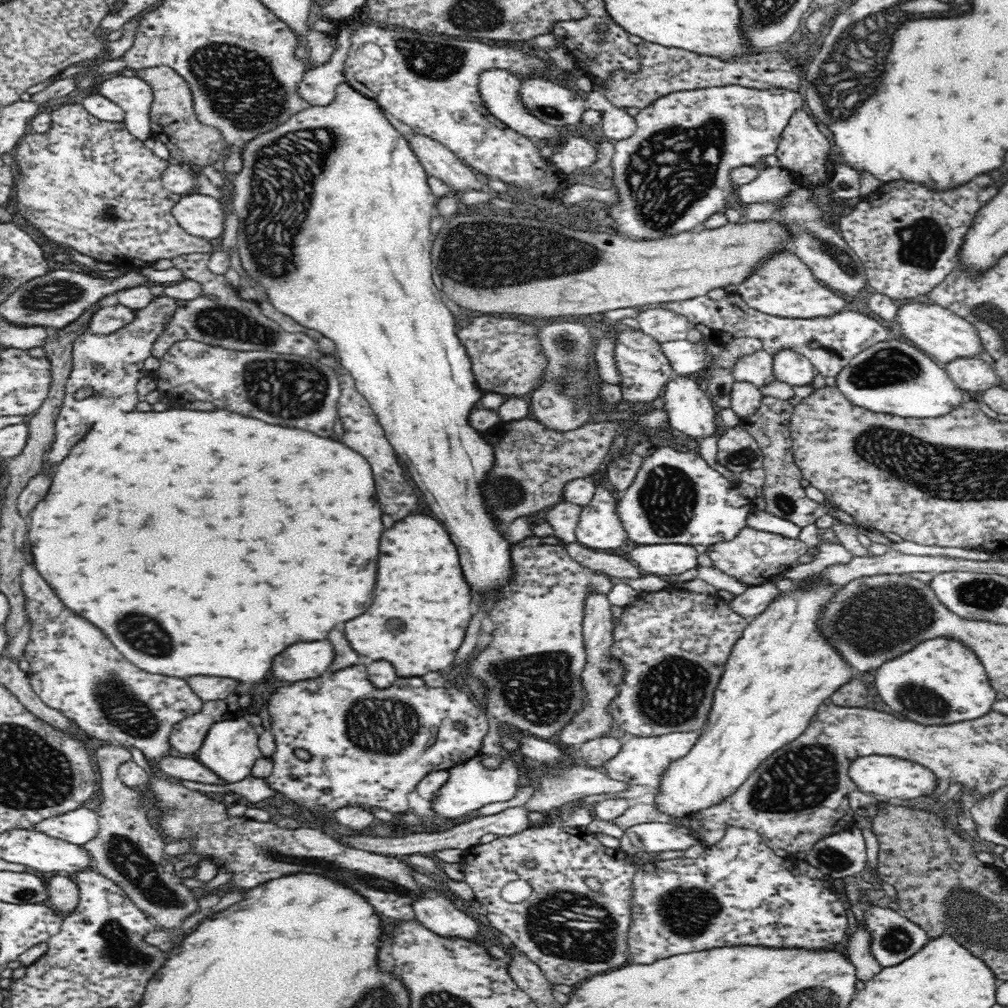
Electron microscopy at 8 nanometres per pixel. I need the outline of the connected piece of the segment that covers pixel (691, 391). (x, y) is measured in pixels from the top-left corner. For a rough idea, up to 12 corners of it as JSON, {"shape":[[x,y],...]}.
{"shape":[[672,376],[664,390],[667,424],[686,438],[716,431],[703,378]]}

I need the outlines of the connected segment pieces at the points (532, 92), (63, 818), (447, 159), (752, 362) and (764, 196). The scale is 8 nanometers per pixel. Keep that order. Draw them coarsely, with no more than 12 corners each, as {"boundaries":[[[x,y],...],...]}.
{"boundaries":[[[523,78],[517,96],[544,124],[578,124],[587,109],[575,90]],[[80,807],[34,826],[84,846],[99,831],[95,810]],[[415,133],[405,138],[427,175],[452,191],[480,190],[473,169],[446,145]],[[763,350],[734,364],[737,381],[768,386],[776,382],[774,357]],[[762,163],[756,179],[737,185],[744,204],[774,202],[797,188],[784,167]]]}

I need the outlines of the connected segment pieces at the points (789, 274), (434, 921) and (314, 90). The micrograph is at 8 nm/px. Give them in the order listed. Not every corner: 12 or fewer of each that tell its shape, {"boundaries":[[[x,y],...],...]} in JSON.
{"boundaries":[[[792,250],[742,282],[746,304],[815,320],[848,311]],[[427,888],[417,920],[444,938],[478,940],[478,921]],[[342,27],[330,62],[310,65],[298,94],[311,106],[331,106],[344,82],[351,48]]]}

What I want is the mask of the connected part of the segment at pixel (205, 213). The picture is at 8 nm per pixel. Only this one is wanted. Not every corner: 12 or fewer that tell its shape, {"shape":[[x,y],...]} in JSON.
{"shape":[[196,191],[171,213],[192,236],[211,241],[224,232],[220,199]]}

